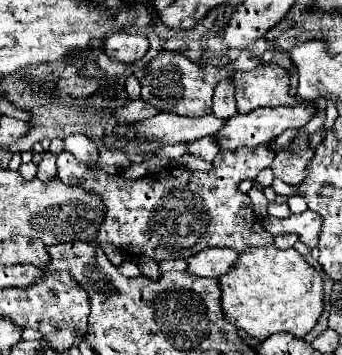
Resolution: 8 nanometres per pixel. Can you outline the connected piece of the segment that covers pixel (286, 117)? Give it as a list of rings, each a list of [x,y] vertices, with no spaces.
[[[298,102],[296,106],[276,106],[276,108],[256,108],[248,114],[236,114],[232,118],[226,118],[226,124],[222,126],[222,132],[218,132],[216,144],[222,150],[236,150],[240,146],[260,146],[268,144],[276,136],[280,136],[284,130],[290,128],[302,128],[310,118],[314,116],[314,102]]]

